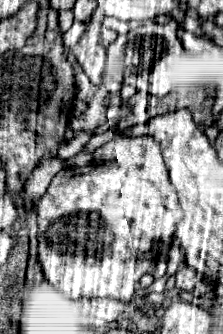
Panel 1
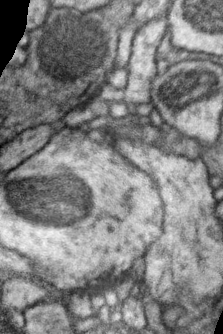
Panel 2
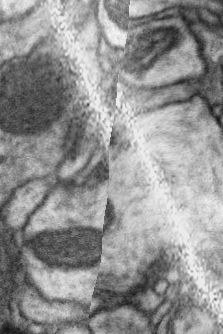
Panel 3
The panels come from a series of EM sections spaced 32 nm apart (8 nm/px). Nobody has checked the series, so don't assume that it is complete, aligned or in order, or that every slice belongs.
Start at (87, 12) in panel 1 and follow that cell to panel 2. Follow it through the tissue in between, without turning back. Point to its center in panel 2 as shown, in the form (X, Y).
(154, 7)

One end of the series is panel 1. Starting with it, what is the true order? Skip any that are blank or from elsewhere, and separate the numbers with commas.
1, 3, 2

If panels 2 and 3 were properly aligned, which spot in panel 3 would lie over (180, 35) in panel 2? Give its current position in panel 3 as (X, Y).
(113, 36)

